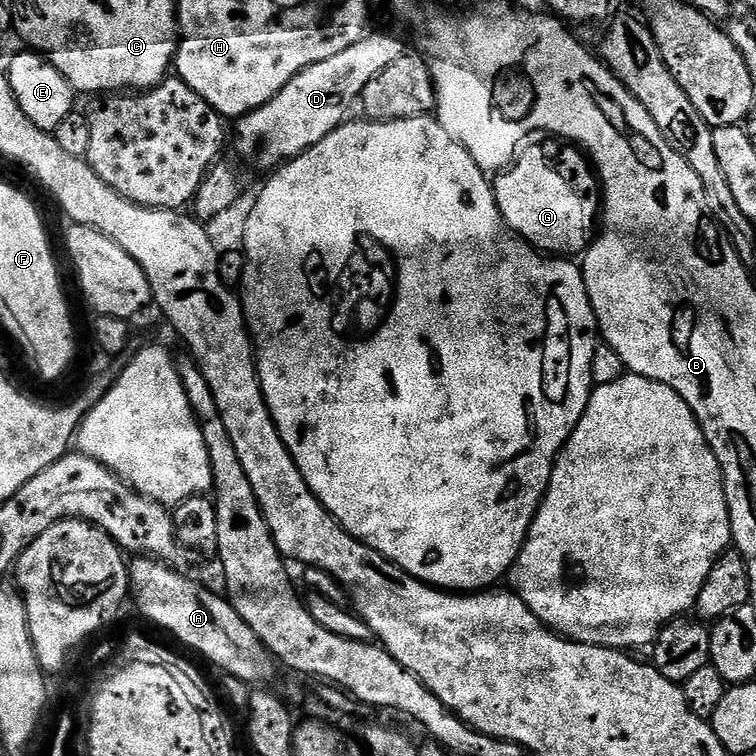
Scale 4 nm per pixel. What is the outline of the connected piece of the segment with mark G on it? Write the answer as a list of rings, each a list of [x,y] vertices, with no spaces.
[[[556,138],[541,140],[544,140],[541,144],[532,144],[528,149],[525,147],[516,159],[495,177],[498,210],[508,227],[541,253],[551,254],[556,258],[576,258],[588,251],[598,228],[598,217],[602,212],[600,182],[593,165],[579,147]]]

